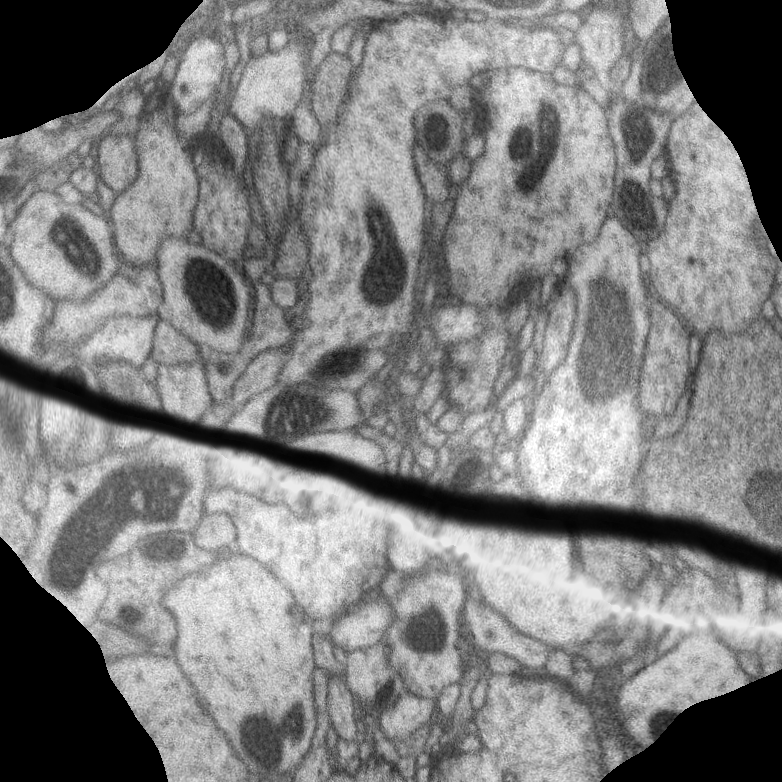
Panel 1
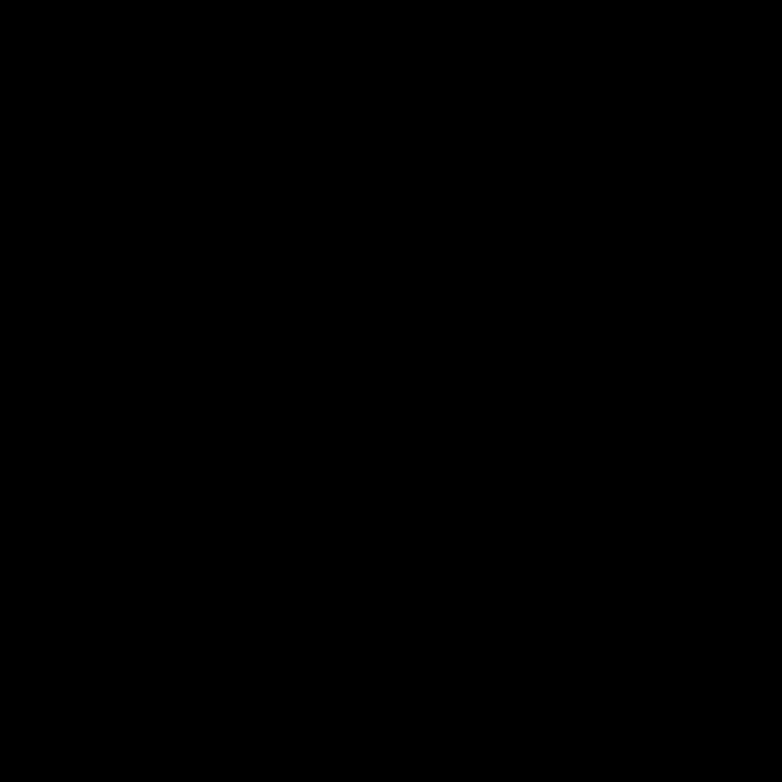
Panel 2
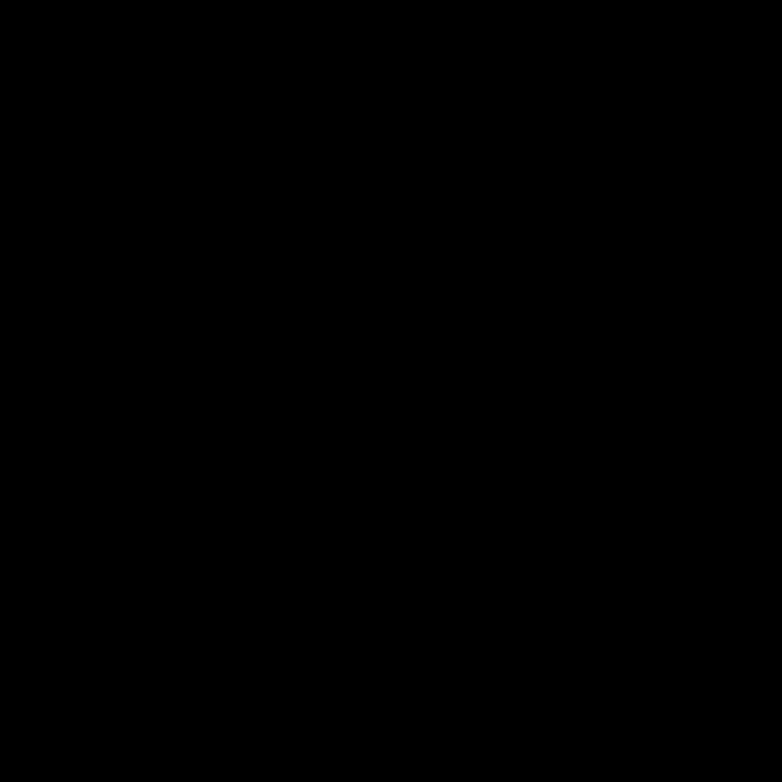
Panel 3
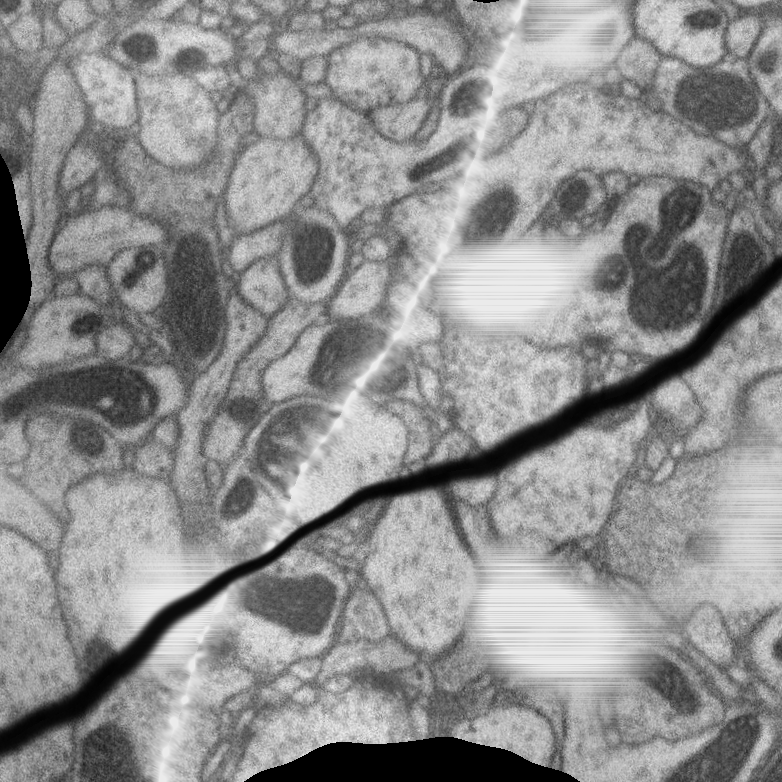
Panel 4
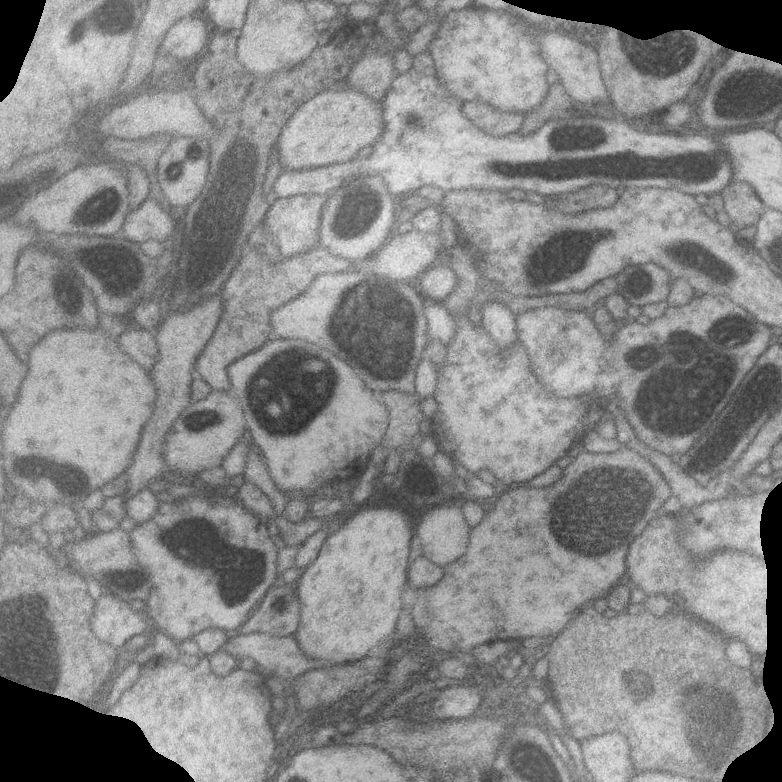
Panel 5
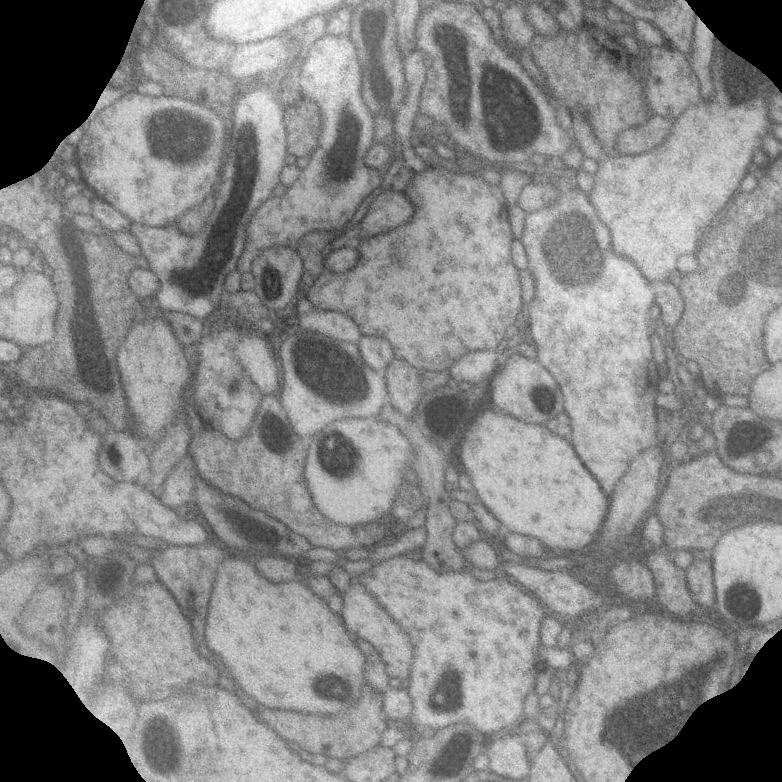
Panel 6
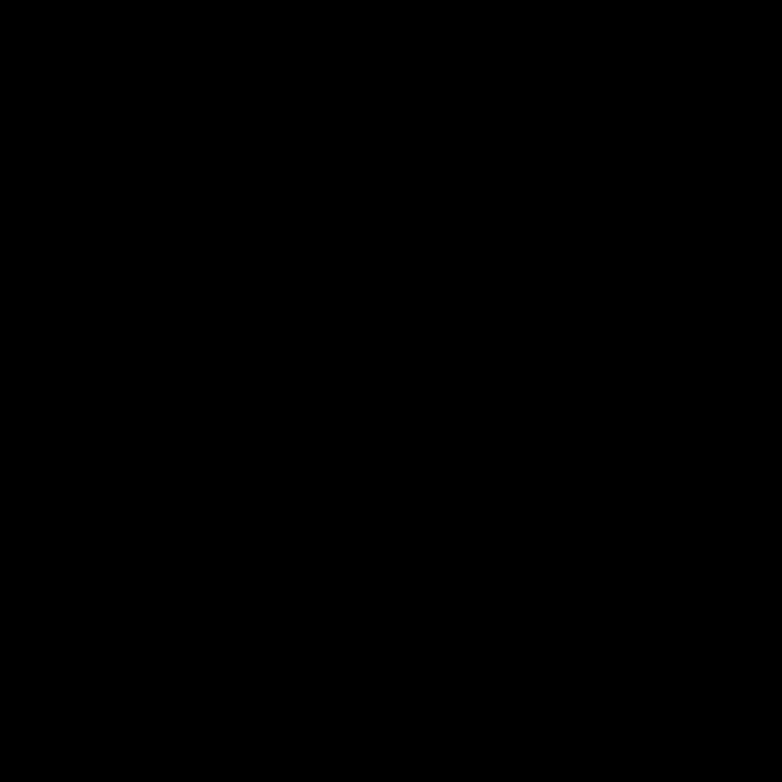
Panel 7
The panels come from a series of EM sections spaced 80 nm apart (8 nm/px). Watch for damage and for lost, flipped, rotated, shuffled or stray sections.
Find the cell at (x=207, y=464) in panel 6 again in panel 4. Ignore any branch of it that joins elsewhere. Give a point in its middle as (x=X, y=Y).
(x=242, y=409)

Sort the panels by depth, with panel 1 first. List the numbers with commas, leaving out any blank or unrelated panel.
1, 4, 5, 6

